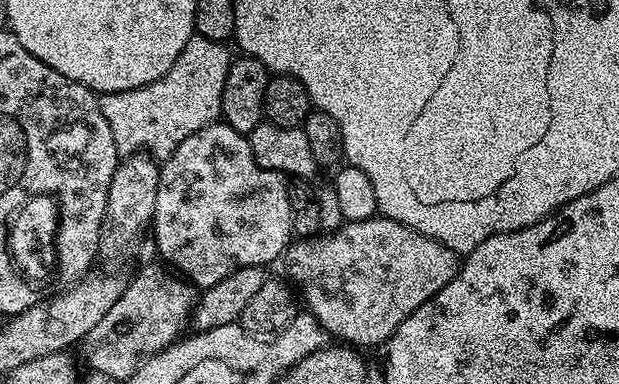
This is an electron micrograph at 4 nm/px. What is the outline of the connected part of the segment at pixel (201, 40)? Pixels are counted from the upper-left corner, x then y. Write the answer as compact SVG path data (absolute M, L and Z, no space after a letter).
M194 34L190 41L185 45L185 49L181 49L181 57L177 57L177 61L173 61L173 69L169 69L169 73L165 73L165 77L161 77L157 81L153 81L149 85L141 85L141 89L129 89L125 93L109 93L108 95L99 95L99 108L101 113L105 113L105 121L109 121L109 129L113 129L113 141L117 145L120 156L138 155L140 153L149 153L151 158L156 161L167 159L173 153L173 149L177 149L177 145L181 145L181 141L185 141L185 137L189 137L193 133L197 133L201 129L205 129L209 124L216 122L222 116L221 109L221 93L225 89L225 77L231 68L233 58L232 52L227 52L228 48L224 44L217 41L209 41L205 37Z

